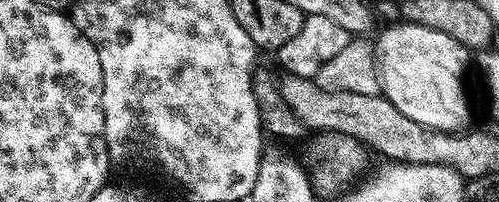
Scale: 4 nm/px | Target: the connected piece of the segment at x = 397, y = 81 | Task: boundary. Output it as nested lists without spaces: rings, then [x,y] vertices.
[[[398,22],[392,28],[387,28],[380,34],[377,39],[377,63],[379,65],[379,82],[381,85],[382,95],[387,97],[389,102],[393,102],[393,106],[397,106],[397,110],[401,110],[401,114],[405,114],[405,118],[413,118],[413,122],[421,122],[430,128],[436,128],[442,132],[457,132],[468,127],[467,119],[471,116],[471,104],[467,101],[467,84],[463,79],[467,76],[467,56],[469,50],[461,42],[457,42],[457,38],[449,38],[449,34],[445,34],[441,30],[429,30],[429,26],[417,26],[410,22]]]

